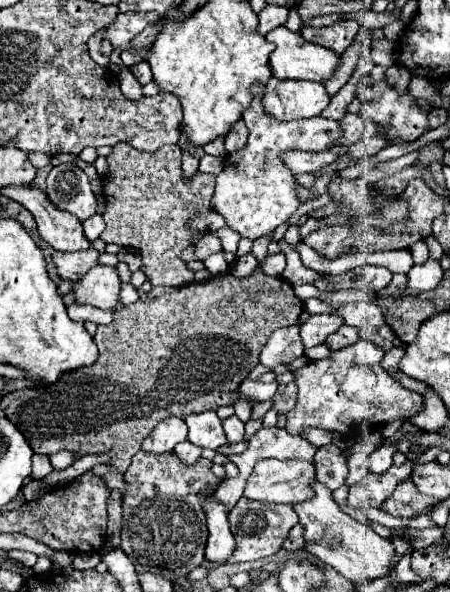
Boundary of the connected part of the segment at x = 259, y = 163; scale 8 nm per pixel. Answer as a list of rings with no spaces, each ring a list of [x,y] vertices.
[[[256,82],[252,88],[252,102],[244,110],[242,118],[248,128],[248,142],[244,148],[232,152],[224,170],[216,176],[216,194],[212,200],[212,208],[222,214],[230,228],[238,230],[244,238],[256,240],[260,236],[268,236],[280,224],[284,224],[302,204],[298,198],[298,182],[296,174],[286,168],[282,156],[288,150],[302,152],[326,152],[342,138],[340,120],[332,118],[308,118],[308,120],[292,120],[278,122],[272,114],[264,110],[264,94],[266,84]]]

